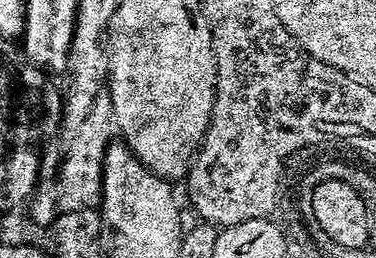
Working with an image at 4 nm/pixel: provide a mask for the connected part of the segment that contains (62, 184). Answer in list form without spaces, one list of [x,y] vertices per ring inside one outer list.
[[[104,88],[92,101],[91,108],[88,109],[79,130],[68,139],[69,147],[66,148],[65,159],[57,170],[57,179],[50,186],[38,185],[28,203],[27,213],[38,228],[48,226],[59,212],[87,210],[100,203],[105,153],[114,138],[113,105],[108,89]]]

